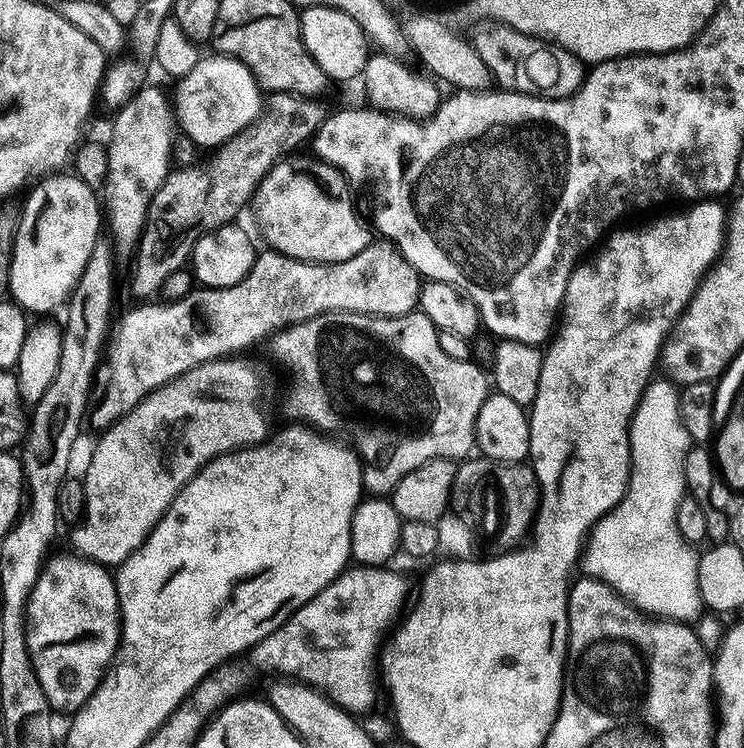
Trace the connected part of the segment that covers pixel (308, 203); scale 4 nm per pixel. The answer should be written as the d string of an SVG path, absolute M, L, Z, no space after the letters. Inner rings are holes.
M277 162L264 176L254 195L256 204L256 220L260 223L260 232L269 249L281 252L295 260L309 260L311 264L337 264L346 262L346 258L354 258L370 243L368 228L356 217L352 209L352 200L348 197L350 191L343 175L335 170L328 173L320 172L313 178L310 173L295 168L292 164Z

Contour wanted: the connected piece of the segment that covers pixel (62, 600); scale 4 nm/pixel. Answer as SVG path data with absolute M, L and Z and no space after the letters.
M60 558L58 560L49 559L43 565L43 571L37 578L36 585L32 588L32 593L29 595L27 604L27 632L25 640L28 643L29 658L32 662L33 670L36 672L37 680L41 684L45 697L48 700L48 705L57 713L68 712L67 714L75 713L76 709L81 708L90 698L90 694L94 694L94 690L100 685L104 678L105 672L109 671L110 665L115 661L116 649L120 647L120 600L116 596L116 581L113 573L107 567L100 564L95 564L86 558Z

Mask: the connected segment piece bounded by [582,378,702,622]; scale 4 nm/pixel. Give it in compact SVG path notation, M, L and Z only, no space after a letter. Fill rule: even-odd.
M653 379L644 389L640 405L636 407L632 424L628 428L628 488L618 506L611 508L592 529L582 554L582 568L588 571L585 573L589 577L599 578L609 584L633 608L656 618L688 622L696 611L701 611L702 601L696 578L697 553L680 536L675 524L679 502L686 495L684 459L688 449L673 444L677 439L676 430L684 425L684 421L680 416L681 393L677 385L669 380Z

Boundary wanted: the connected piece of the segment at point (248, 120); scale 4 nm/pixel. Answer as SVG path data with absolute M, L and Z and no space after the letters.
M223 54L205 55L190 70L190 74L179 77L174 92L174 102L178 107L178 124L196 144L216 150L220 145L250 126L262 115L262 89L256 83L256 76L249 68L233 56Z

